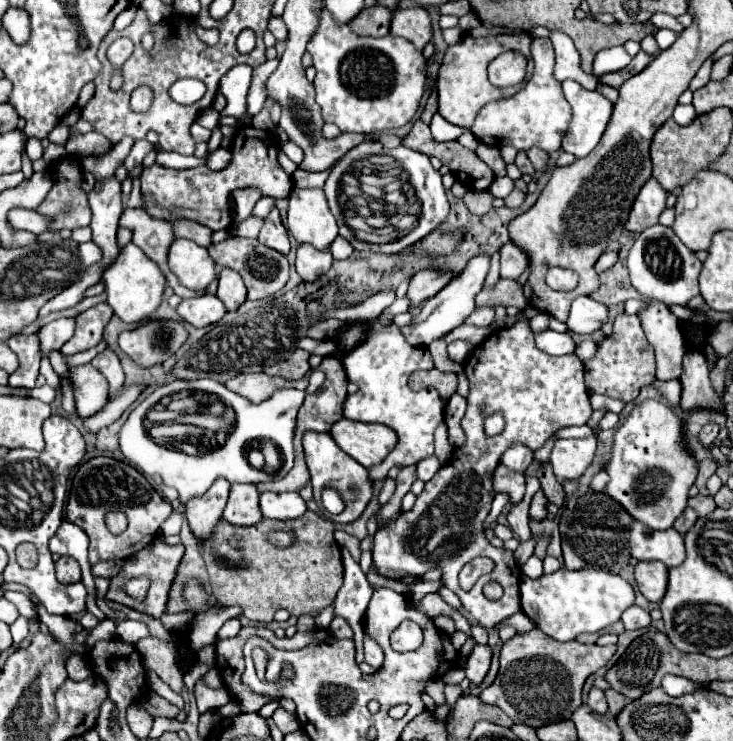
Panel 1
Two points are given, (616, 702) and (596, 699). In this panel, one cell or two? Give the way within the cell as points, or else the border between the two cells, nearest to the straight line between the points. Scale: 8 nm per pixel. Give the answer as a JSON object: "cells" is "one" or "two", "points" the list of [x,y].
{"cells":"two","points":[[605,692],[606,700],[608,703],[608,714]]}

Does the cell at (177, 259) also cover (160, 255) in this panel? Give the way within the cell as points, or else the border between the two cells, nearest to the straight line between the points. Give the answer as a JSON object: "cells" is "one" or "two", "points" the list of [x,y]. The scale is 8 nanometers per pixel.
{"cells":"two","points":[[175,238],[168,250],[168,266],[170,266],[170,270],[172,270],[182,286],[195,291],[206,289]]}

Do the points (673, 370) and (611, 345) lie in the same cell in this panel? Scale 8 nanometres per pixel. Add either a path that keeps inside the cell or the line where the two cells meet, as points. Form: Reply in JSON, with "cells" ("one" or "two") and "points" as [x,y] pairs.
{"cells":"two","points":[[637,315],[640,317],[648,342],[650,342],[650,344],[654,347],[655,350],[655,375],[657,380]]}

